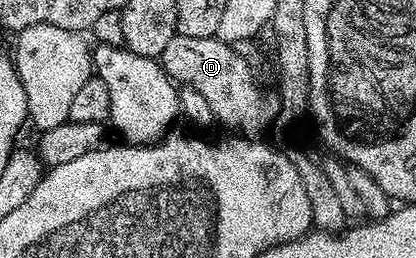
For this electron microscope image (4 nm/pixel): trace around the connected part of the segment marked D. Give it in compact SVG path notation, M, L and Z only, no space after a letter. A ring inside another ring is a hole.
M176 33L173 41L165 45L161 62L164 71L176 84L197 89L205 97L209 109L213 109L216 120L227 127L236 127L239 133L263 131L267 123L275 123L279 104L274 94L263 96L251 67L243 55L238 55L236 48L221 40L205 37L185 37Z

